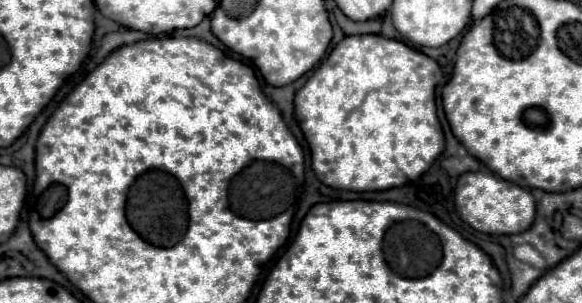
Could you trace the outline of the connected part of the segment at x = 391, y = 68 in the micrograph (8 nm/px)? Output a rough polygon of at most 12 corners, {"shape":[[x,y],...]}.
{"shape":[[345,36],[295,94],[331,188],[417,180],[441,66]]}

